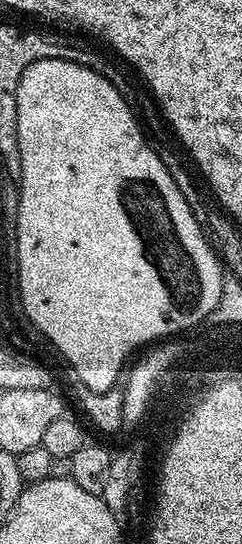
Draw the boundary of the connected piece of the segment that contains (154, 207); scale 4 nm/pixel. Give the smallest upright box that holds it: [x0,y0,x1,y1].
[16,59,226,392]

